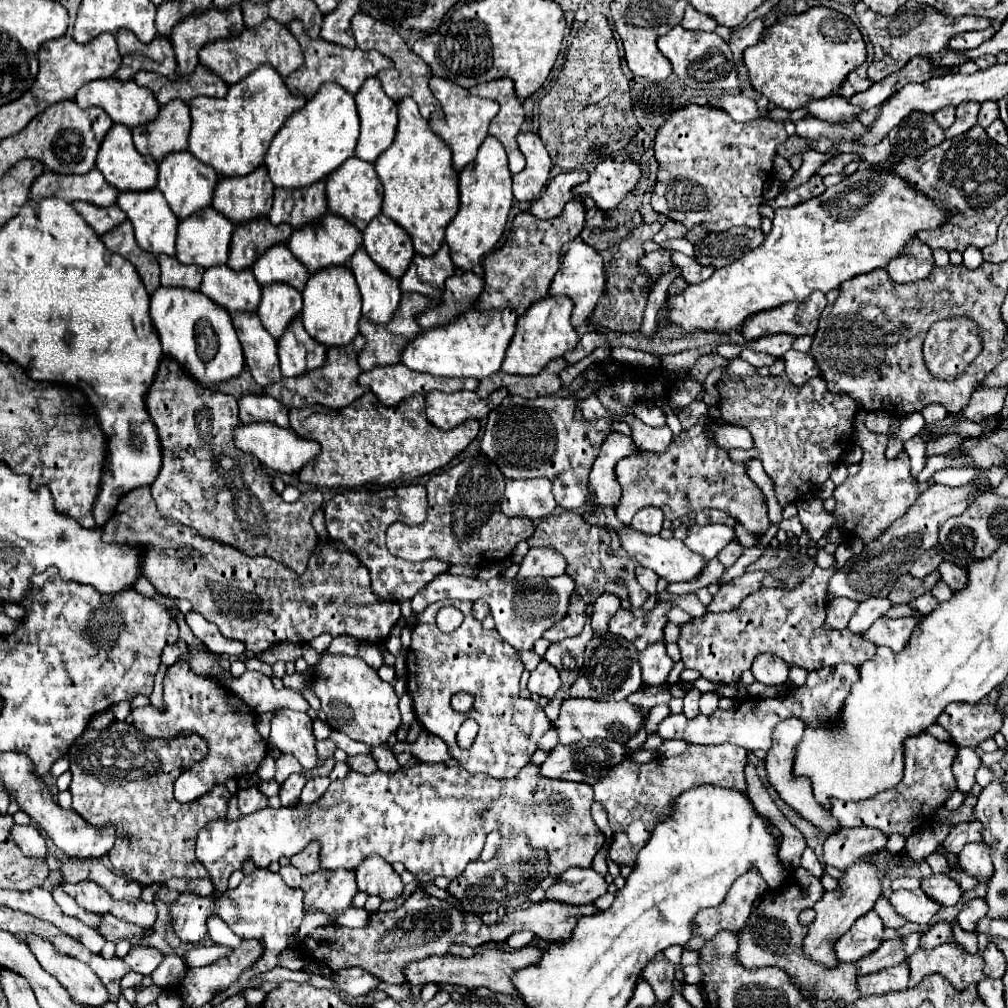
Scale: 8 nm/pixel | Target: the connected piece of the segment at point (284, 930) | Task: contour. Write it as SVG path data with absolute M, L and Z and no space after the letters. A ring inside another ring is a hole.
M255 869L255 873L247 875L237 889L227 889L227 893L219 895L213 901L213 913L219 915L233 929L233 933L245 939L259 939L267 947L267 953L255 965L245 969L237 979L237 983L245 985L251 977L259 977L277 967L277 953L287 947L289 935L299 931L301 921L307 913L303 895L305 895L303 889L289 887L279 873L271 873L267 869Z

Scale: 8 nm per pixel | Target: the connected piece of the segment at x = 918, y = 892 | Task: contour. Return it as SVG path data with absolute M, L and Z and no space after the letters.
M923 889L893 891L889 895L889 901L899 915L903 915L911 923L919 923L919 925L927 925L931 921L931 917L939 911L939 901L927 897L927 893L923 893Z

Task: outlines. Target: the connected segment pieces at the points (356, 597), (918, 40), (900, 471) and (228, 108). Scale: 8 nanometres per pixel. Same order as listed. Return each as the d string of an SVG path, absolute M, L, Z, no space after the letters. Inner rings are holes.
M149 487L133 489L131 493L121 497L115 515L107 521L107 525L103 525L103 541L149 545L147 561L143 561L143 571L147 573L147 579L155 585L155 589L161 591L165 597L191 601L193 611L215 623L225 637L245 643L245 647L253 653L263 653L273 645L285 641L309 643L321 633L329 633L331 637L349 635L357 641L381 643L389 637L391 627L401 617L399 603L379 601L375 597L367 567L361 565L355 555L339 553L335 549L323 549L319 555L311 555L307 571L303 575L297 575L281 563L275 563L271 557L249 557L235 547L199 537L199 533L195 533L195 529L191 527L177 525L177 521L161 517ZM187 553L191 553L191 561L181 559L183 555L187 557Z
M863 1L855 5L855 13L857 13L863 35L867 35L873 45L873 63L867 69L867 77L871 81L881 81L883 77L899 71L911 57L917 57L917 55L931 57L931 53L939 55L943 49L947 49L951 37L963 31L987 29L989 25L995 23L987 17L975 17L975 15L949 17L937 9L931 9L931 5L919 5L915 1L907 1L907 5L897 9L897 13L891 17L871 11Z
M853 423L853 437L855 443L863 449L863 459L861 459L861 469L857 475L849 475L845 483L835 487L833 497L837 499L835 515L837 515L837 525L845 529L847 535L863 539L863 545L879 537L883 529L887 529L897 517L901 517L909 505L919 497L917 481L911 479L909 473L909 457L903 450L897 459L885 459L885 449L887 449L887 435L871 433L865 423Z
M261 65L257 73L231 85L223 101L215 101L213 97L195 97L195 101L191 101L193 123L187 151L205 165L211 165L221 177L249 175L263 165L275 133L305 103L303 97L293 97L289 93L285 81L271 65Z

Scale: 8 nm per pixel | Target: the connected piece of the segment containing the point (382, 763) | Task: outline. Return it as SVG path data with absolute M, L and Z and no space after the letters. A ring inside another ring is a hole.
M381 745L379 749L371 751L369 755L375 759L379 771L387 771L387 773L389 773L389 771L399 771L399 769L401 769L401 765L395 761L395 757L393 757L393 753L389 751L387 745Z

